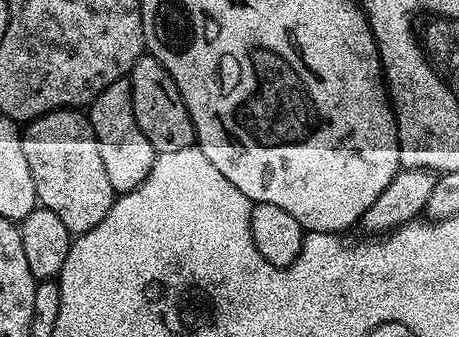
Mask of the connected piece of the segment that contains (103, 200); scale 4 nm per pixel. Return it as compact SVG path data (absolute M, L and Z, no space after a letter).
M63 107L44 113L24 125L21 141L27 166L31 166L31 178L35 178L35 190L40 207L55 210L55 214L59 214L63 226L67 226L71 234L91 230L99 226L103 218L107 218L115 193L111 181L107 178L107 170L103 167L103 158L99 154L99 142L95 138L95 130L84 111L76 107Z

